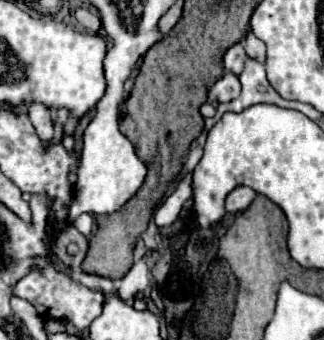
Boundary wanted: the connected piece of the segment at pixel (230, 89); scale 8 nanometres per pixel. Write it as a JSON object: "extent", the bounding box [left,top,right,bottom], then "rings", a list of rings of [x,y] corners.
{"extent":[210,72,240,102],"rings":[[[226,72],[212,88],[210,88],[210,96],[218,102],[230,102],[240,94],[240,82],[236,74]]]}

